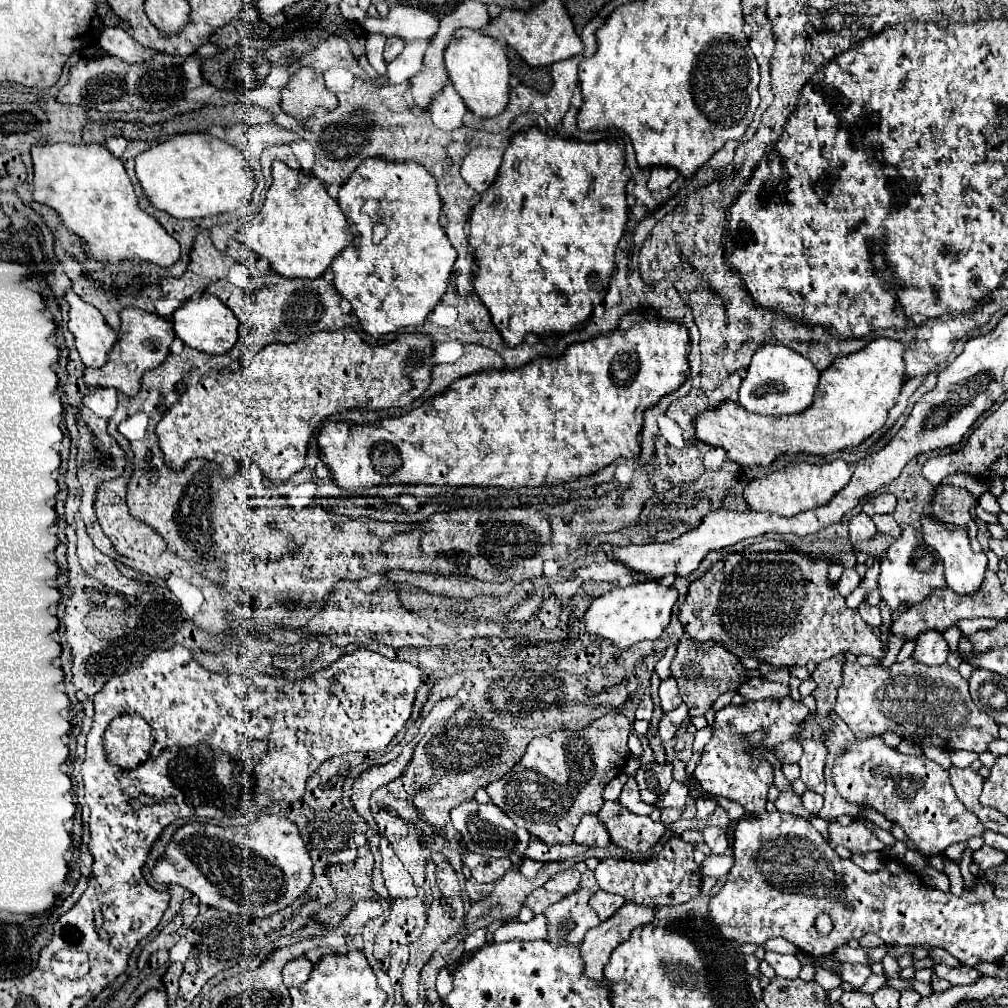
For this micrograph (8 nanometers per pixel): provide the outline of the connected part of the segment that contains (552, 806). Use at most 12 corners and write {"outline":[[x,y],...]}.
{"outline":[[630,721],[534,737],[486,787],[516,825],[572,843],[630,757]]}

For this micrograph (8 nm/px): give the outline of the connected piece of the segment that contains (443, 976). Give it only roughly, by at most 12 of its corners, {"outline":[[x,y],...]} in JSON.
{"outline":[[438,971],[436,989],[442,1001],[452,991],[450,971]]}

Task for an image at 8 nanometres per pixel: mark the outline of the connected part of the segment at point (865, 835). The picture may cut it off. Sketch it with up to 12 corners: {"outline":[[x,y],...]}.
{"outline":[[860,821],[828,825],[828,841],[852,853],[882,851]]}

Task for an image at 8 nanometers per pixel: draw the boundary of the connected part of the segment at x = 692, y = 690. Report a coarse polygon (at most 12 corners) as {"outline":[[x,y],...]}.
{"outline":[[684,639],[672,661],[682,701],[704,715],[746,681],[734,653]]}

